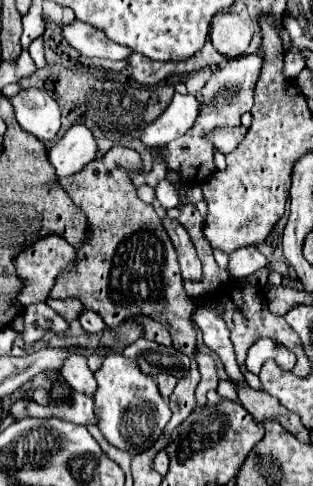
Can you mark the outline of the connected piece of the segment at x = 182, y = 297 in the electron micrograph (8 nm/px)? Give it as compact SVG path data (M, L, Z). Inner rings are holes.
M115 146L101 160L95 160L95 162L89 162L87 166L83 166L81 172L67 176L67 178L59 178L59 186L69 194L73 204L83 210L83 214L87 218L87 226L89 226L89 238L87 238L87 242L83 242L81 248L75 250L75 266L69 270L63 270L57 276L57 282L49 296L81 300L81 304L85 308L95 310L107 326L117 326L123 320L143 312L143 316L165 324L167 330L171 332L173 346L177 350L185 352L187 356L191 356L191 352L195 352L195 348L197 348L197 344L195 344L197 330L189 320L191 308L195 308L195 306L193 306L193 300L183 290L183 278L179 276L175 248L173 248L157 212L153 210L151 204L143 204L137 198L137 190L129 182L129 170L139 172L139 164L141 164L141 158L135 150Z

